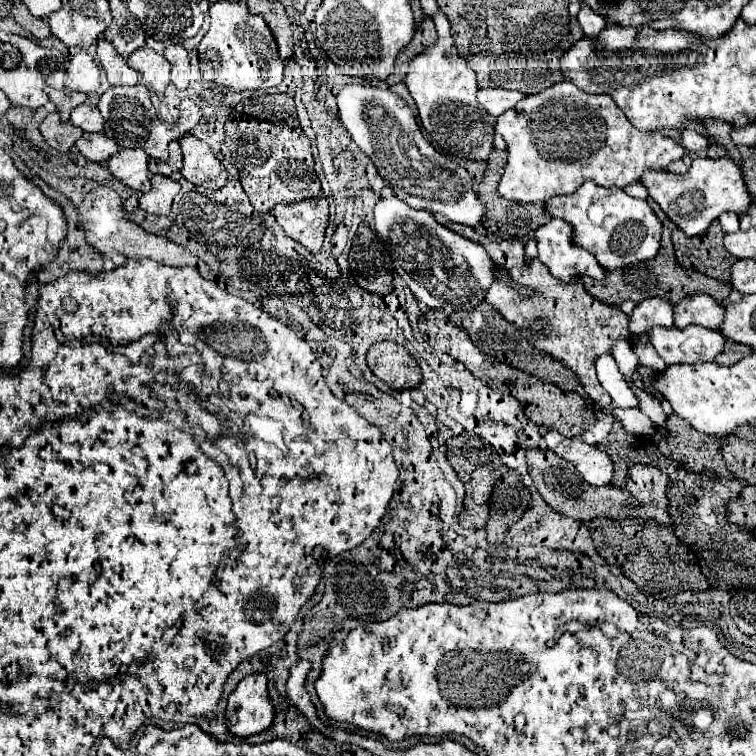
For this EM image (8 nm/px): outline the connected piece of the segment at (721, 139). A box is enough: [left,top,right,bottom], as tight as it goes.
[703,120,741,166]

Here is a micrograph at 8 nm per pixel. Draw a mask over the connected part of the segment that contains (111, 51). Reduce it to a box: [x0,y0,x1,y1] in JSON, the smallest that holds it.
[97,38,139,86]

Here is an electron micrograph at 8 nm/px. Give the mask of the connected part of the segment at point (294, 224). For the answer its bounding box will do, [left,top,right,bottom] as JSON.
[273,196,329,252]

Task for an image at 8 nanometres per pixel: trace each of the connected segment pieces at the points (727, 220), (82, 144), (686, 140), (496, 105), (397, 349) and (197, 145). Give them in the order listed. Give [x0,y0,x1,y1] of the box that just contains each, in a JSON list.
[[719,214,739,234],[75,132,119,162],[683,128,709,152],[477,88,525,116],[367,342,421,390],[179,134,227,190]]

